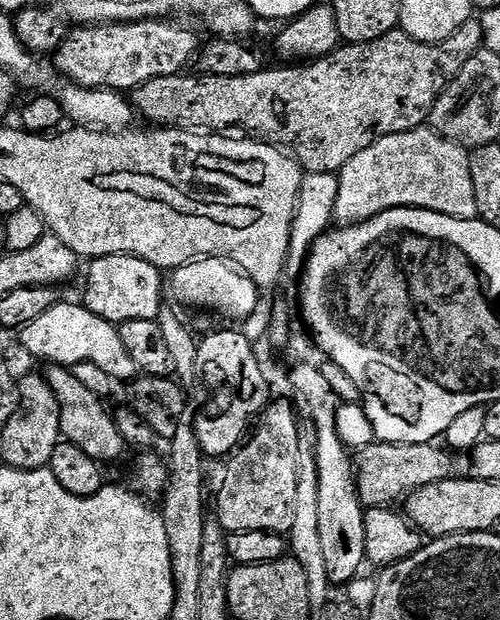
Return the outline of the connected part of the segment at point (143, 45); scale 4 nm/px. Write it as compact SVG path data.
M172 18L167 19L144 19L138 23L95 23L92 25L81 25L76 28L77 31L70 34L61 42L55 52L55 60L57 59L57 71L62 75L62 80L74 83L76 87L86 87L89 91L115 91L118 93L131 93L139 85L143 85L147 81L155 81L155 77L171 77L172 75L180 75L186 70L185 67L194 62L199 54L199 43L197 45L197 35L189 27L184 27L184 22L174 21Z

